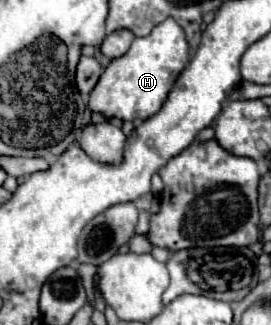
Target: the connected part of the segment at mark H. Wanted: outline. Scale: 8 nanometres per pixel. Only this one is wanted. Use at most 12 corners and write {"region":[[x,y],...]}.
{"region":[[174,18],[134,38],[90,96],[118,120],[154,116],[190,60]]}

